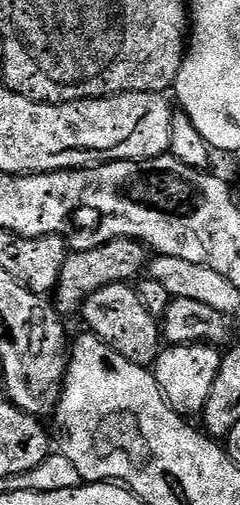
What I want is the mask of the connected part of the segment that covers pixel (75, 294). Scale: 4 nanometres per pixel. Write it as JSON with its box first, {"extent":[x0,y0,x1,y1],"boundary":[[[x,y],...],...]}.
{"extent":[55,238,151,315],"boundary":[[[116,238],[99,248],[90,250],[75,250],[66,257],[63,268],[59,272],[59,278],[55,287],[55,305],[62,315],[76,315],[84,306],[85,301],[99,288],[103,288],[112,282],[134,281],[137,273],[144,271],[151,261],[150,251],[145,243],[135,238]]]}

